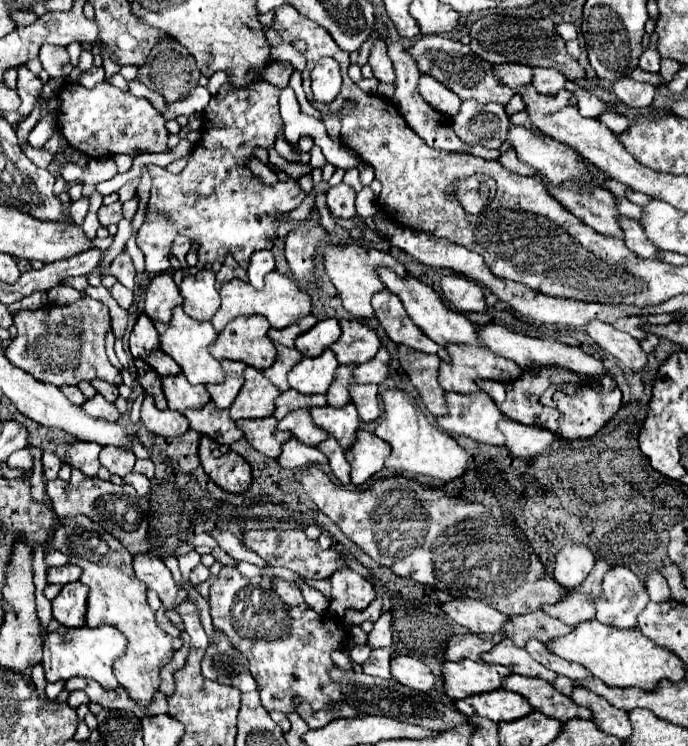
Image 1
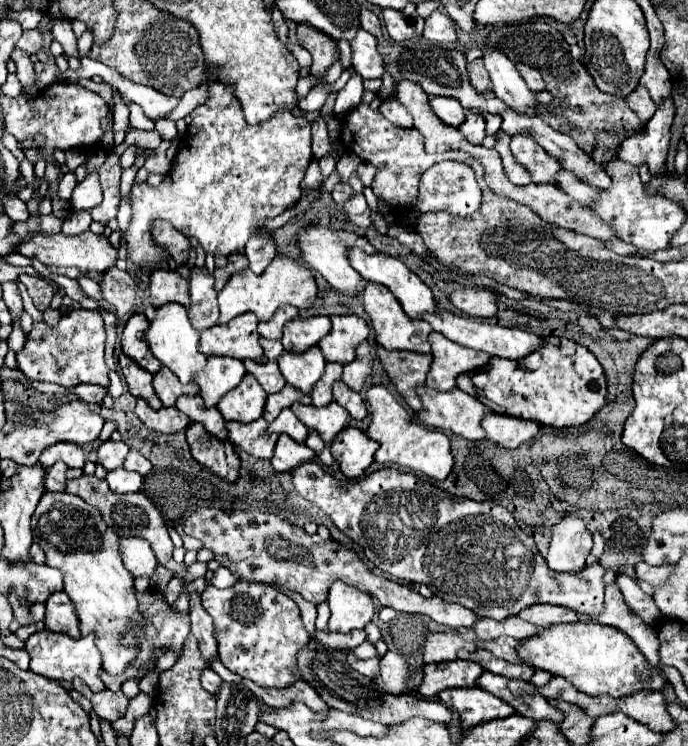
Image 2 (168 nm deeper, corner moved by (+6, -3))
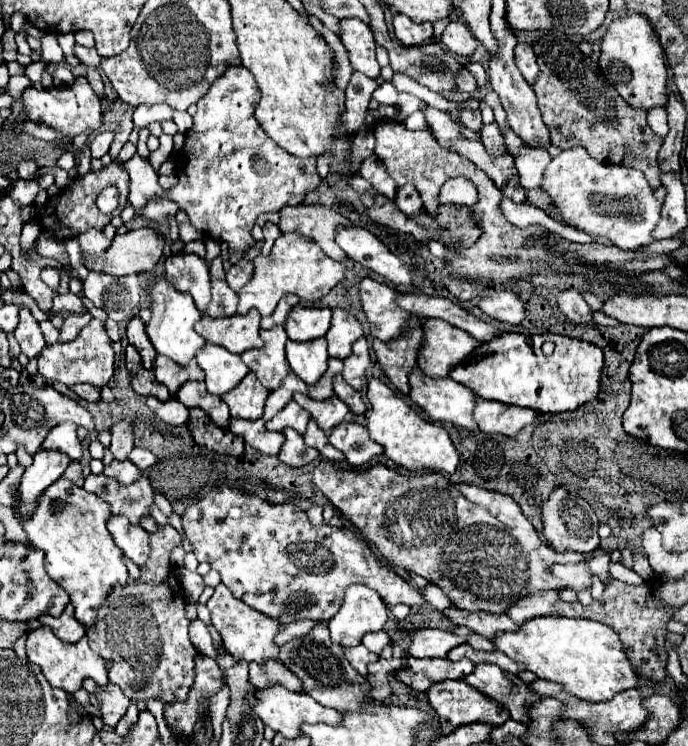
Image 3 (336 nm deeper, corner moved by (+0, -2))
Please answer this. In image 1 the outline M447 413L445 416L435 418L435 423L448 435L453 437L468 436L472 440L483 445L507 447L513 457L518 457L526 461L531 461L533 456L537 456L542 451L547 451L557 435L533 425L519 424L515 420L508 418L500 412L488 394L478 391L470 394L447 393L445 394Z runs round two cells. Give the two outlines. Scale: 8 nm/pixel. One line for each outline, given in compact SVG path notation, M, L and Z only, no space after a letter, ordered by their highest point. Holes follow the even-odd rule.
M482 391L470 394L452 392L445 394L445 400L447 413L445 416L436 417L435 423L448 435L453 435L453 437L468 436L483 445L505 447L505 437L498 430L498 423L502 420L503 414L488 394Z
M505 415L498 423L498 430L505 437L505 447L509 453L526 461L531 461L533 456L547 451L557 437L546 428L519 424Z

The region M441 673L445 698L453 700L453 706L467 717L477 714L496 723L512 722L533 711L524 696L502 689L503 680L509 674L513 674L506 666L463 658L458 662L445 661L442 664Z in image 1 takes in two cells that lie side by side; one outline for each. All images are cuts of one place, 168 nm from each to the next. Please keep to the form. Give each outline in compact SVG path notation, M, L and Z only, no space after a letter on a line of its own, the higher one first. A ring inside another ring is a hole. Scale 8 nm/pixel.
M466 658L458 662L445 661L441 673L445 698L453 701L501 688L506 676L513 674L501 664L476 662Z
M502 687L492 690L492 692L453 701L453 706L467 717L477 714L496 723L512 722L533 711L532 706L528 700L525 700L524 696L504 690Z

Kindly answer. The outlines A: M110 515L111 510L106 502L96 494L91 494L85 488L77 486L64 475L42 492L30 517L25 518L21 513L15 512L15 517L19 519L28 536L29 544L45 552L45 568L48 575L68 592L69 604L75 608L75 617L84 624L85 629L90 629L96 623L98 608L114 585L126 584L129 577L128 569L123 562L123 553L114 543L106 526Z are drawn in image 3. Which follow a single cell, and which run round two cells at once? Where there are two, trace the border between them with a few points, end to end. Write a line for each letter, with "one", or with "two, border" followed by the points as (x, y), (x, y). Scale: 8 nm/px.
A: one

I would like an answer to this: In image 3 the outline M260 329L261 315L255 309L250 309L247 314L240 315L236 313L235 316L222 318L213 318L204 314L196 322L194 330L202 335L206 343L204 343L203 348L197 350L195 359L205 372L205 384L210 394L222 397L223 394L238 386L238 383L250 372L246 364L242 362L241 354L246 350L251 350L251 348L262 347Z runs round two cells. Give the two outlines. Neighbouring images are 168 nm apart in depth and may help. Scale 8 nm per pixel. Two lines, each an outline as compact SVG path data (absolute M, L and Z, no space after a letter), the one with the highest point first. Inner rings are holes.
M250 309L247 314L229 317L210 317L203 315L194 326L206 342L217 344L234 354L243 354L251 348L262 347L260 337L261 315L258 310Z
M209 342L204 343L203 348L197 350L195 359L205 372L207 390L210 394L221 397L238 386L238 383L250 372L242 362L241 355Z

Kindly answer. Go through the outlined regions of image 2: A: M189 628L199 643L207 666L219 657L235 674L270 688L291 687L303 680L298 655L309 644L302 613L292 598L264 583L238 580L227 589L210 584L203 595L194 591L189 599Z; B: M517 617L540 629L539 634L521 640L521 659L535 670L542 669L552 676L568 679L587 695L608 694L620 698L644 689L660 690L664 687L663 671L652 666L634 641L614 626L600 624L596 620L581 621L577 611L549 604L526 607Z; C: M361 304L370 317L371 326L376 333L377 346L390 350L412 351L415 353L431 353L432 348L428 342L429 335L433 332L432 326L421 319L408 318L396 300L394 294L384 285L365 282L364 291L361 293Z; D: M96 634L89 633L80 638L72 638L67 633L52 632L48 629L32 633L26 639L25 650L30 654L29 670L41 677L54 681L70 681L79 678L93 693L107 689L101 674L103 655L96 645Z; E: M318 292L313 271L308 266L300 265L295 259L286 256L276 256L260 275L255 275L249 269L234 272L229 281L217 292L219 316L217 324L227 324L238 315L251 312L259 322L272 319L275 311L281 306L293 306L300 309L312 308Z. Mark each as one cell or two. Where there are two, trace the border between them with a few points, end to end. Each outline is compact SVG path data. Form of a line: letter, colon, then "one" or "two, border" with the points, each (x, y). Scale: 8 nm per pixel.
A: two, border (201, 596), (201, 604), (212, 619), (212, 633), (215, 638), (218, 656)
B: two, border (580, 621), (565, 622), (540, 629)
C: one
D: one
E: one

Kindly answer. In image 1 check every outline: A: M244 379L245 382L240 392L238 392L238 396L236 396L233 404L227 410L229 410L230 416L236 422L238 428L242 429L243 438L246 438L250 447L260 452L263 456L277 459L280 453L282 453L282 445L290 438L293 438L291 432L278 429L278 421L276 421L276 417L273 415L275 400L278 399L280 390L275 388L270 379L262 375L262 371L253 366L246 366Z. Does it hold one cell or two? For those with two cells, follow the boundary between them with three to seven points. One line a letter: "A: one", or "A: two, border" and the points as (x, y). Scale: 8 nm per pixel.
A: two, border (272, 415), (253, 418), (234, 420)

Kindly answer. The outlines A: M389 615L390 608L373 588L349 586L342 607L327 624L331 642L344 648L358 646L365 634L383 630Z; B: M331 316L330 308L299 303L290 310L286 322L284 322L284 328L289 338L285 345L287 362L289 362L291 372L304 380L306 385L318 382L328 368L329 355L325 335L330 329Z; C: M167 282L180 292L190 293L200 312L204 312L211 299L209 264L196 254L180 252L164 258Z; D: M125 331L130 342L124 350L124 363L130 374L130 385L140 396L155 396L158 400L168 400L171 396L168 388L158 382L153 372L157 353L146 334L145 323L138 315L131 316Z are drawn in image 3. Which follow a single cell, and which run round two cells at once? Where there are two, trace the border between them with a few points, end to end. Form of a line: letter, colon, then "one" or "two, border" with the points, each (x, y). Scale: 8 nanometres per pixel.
A: one
B: two, border (324, 337), (315, 337), (306, 341), (289, 339)
C: one
D: two, border (130, 345), (139, 353), (141, 363), (147, 369), (152, 370)

